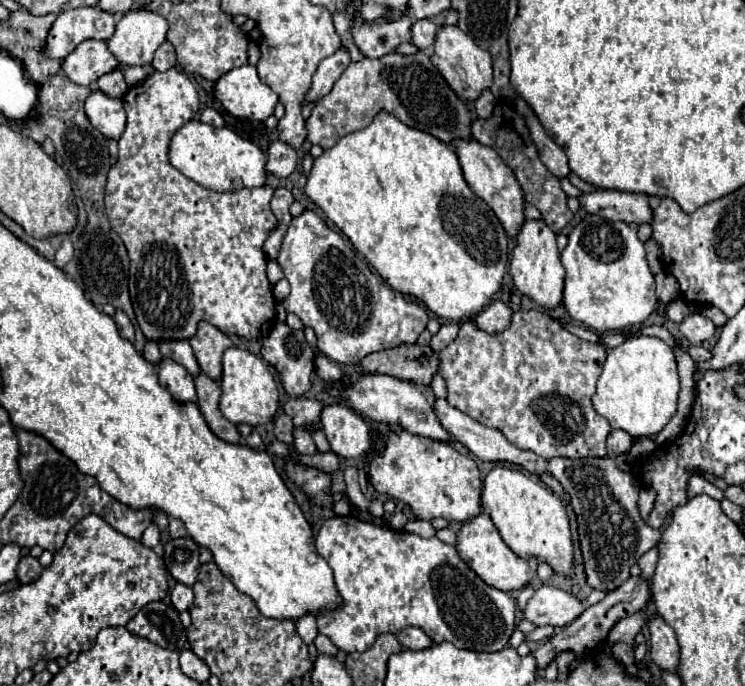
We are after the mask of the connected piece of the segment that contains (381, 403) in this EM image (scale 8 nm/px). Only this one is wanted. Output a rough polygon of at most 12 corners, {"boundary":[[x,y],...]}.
{"boundary":[[364,374],[332,390],[350,408],[410,434],[452,442],[412,382]]}

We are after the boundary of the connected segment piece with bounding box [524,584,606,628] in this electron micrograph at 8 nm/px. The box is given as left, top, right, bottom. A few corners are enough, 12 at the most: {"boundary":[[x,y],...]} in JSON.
{"boundary":[[544,584],[530,598],[524,618],[562,628],[606,592],[578,600]]}

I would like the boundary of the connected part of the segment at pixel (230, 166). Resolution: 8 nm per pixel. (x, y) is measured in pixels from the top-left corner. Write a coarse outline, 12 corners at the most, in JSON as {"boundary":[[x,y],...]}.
{"boundary":[[200,120],[170,142],[170,162],[214,192],[266,184],[266,154]]}

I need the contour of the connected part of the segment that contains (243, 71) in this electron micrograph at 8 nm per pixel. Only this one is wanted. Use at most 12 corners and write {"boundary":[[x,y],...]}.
{"boundary":[[250,64],[216,82],[232,116],[266,120],[278,94]]}

